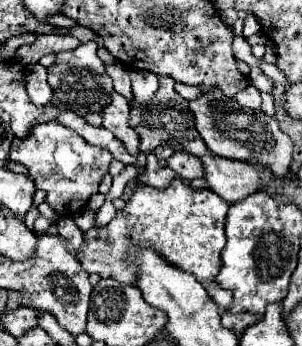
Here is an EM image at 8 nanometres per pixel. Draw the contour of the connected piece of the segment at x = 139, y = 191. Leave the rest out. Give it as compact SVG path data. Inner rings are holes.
M175 179L163 191L139 181L125 207L117 211L117 215L105 227L91 227L85 231L85 243L75 255L87 273L97 273L103 279L113 277L119 283L135 283L139 269L127 257L127 251L131 247L151 247L165 257L167 263L195 275L195 279L205 287L207 295L217 303L219 309L225 311L229 309L233 297L229 291L217 287L215 275L221 269L221 251L227 243L227 209L227 203L217 197L217 193L209 189L189 189L189 185L181 183L179 179Z

